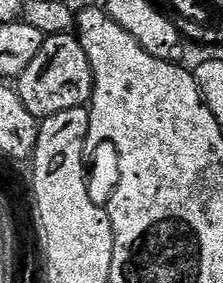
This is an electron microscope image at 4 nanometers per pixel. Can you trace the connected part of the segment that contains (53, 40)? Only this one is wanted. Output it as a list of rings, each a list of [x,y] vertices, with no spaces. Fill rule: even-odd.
[[[72,32],[45,36],[42,50],[34,54],[30,66],[26,66],[26,70],[18,78],[22,106],[26,106],[26,110],[30,110],[30,114],[35,116],[37,121],[45,120],[50,114],[62,114],[62,110],[85,107],[92,99],[93,86],[90,62],[80,41]]]

